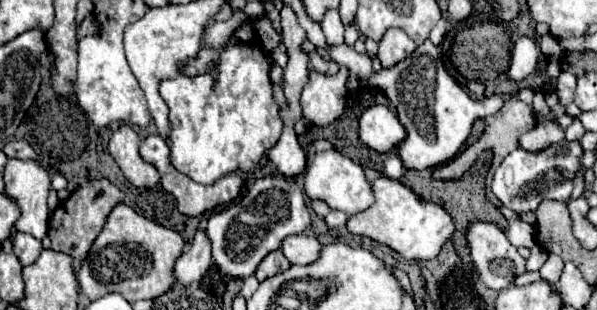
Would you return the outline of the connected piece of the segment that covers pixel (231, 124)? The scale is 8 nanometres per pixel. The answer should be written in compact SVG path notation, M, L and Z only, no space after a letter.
M262 16L258 20L248 20L242 24L224 46L218 64L218 78L214 80L210 74L200 76L186 76L180 74L178 78L164 80L160 84L160 94L170 108L170 150L172 150L172 164L194 182L212 184L218 178L234 172L234 170L252 170L266 154L270 146L276 144L282 132L282 120L278 116L280 106L272 98L272 84L270 84L270 52L282 42L282 36L276 34L272 28L272 20Z

